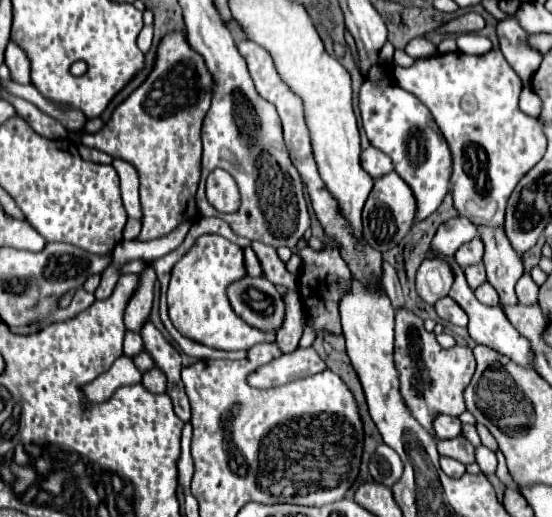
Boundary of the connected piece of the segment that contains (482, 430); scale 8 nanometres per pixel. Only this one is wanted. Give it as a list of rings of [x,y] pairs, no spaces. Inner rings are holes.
[[[480,423],[476,425],[476,429],[478,429],[478,435],[480,435],[480,439],[482,439],[482,445],[488,447],[488,449],[492,449],[492,451],[496,453],[496,451],[498,451],[498,443],[496,443],[496,439],[492,437],[492,433],[490,433],[484,425],[480,425]]]

